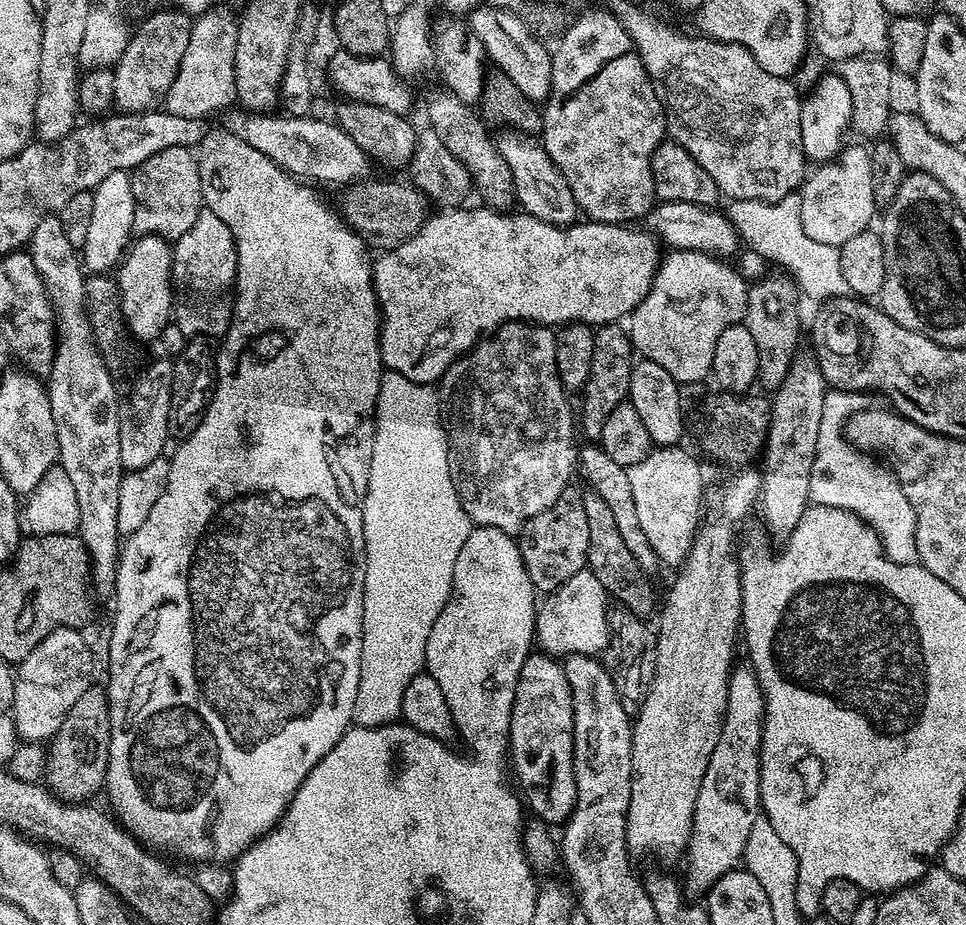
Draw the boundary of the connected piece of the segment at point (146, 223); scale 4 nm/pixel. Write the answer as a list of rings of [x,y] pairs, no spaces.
[[[170,146],[146,158],[131,169],[132,228],[141,237],[155,236],[162,241],[174,242],[198,218],[202,211],[202,182],[198,174],[196,157],[191,147]]]

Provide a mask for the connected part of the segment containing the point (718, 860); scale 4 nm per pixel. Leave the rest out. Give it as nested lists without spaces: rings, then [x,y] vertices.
[[[733,667],[728,678],[728,706],[724,711],[724,725],[720,728],[718,746],[710,754],[708,770],[700,787],[696,813],[693,816],[692,835],[688,838],[688,884],[692,888],[708,890],[717,884],[727,872],[741,863],[744,847],[750,836],[751,826],[762,812],[760,803],[760,741],[764,722],[764,689],[751,667]]]

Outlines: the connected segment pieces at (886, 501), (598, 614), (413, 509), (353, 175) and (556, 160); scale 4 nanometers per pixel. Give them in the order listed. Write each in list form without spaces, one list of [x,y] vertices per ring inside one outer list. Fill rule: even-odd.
[[[836,414],[821,415],[819,442],[815,460],[809,476],[809,499],[818,506],[842,508],[859,514],[860,518],[870,523],[885,540],[894,546],[906,546],[914,538],[918,529],[918,514],[913,508],[899,481],[883,467],[878,468],[870,459],[859,451],[846,452],[839,440],[844,428],[844,420]]]
[[[585,570],[574,574],[565,584],[551,589],[543,597],[536,614],[536,635],[539,647],[547,655],[553,658],[567,658],[572,655],[584,655],[595,657],[603,648],[607,649],[610,644],[610,624],[608,628],[608,602],[610,596],[602,586],[602,583],[595,577],[591,570]]]
[[[385,371],[380,378],[375,422],[368,489],[363,502],[364,617],[360,681],[354,713],[355,723],[365,728],[391,724],[401,715],[407,687],[425,667],[430,630],[452,595],[458,550],[462,550],[462,542],[466,542],[468,533],[474,527],[456,493],[450,436],[442,423],[442,408],[437,393],[429,385],[414,382],[398,372]]]
[[[234,114],[228,124],[229,131],[241,137],[248,145],[260,153],[271,156],[277,155],[277,150],[286,146],[286,141],[296,142],[302,140],[312,149],[312,159],[308,162],[307,174],[326,182],[334,182],[339,186],[355,183],[362,180],[370,167],[370,161],[364,149],[354,142],[351,135],[345,132],[341,125],[316,121],[316,119],[305,116],[266,116],[264,114]]]
[[[633,50],[606,62],[581,88],[564,100],[561,108],[552,108],[548,113],[543,113],[542,145],[548,152],[551,165],[561,172],[568,183],[579,211],[584,216],[588,215],[585,217],[589,221],[624,226],[632,222],[628,220],[647,217],[657,203],[652,156],[666,136],[666,104],[652,83],[654,80],[648,68]]]

